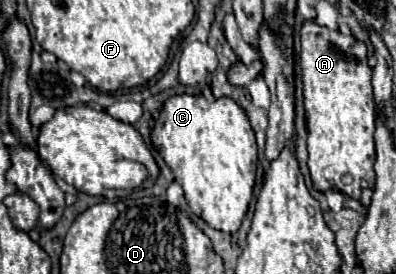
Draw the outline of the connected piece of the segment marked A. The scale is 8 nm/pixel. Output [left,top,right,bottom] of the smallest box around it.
[300,20,376,198]

